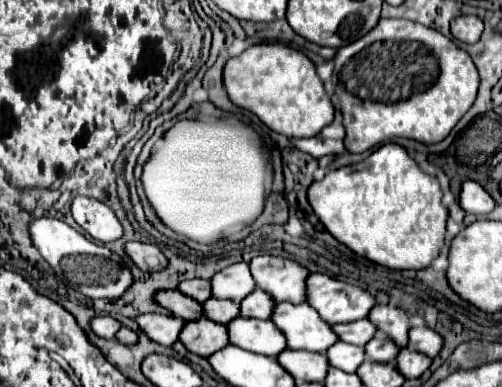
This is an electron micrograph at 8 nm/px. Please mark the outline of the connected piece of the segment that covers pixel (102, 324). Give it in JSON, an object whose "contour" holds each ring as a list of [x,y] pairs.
{"contour":[[[103,315],[103,321],[99,321],[99,317],[91,319],[91,331],[97,335],[97,337],[103,337],[103,339],[113,339],[115,335],[115,329],[119,329],[119,321],[115,321],[113,317],[109,315]]]}

